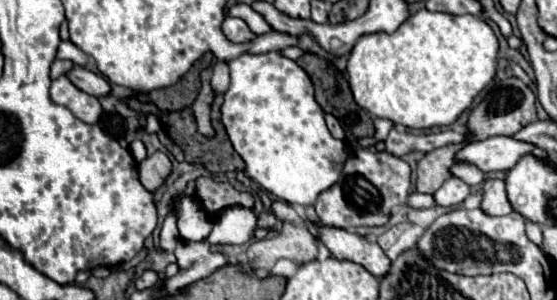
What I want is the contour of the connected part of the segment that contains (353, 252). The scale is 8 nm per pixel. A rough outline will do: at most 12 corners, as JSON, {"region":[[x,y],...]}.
{"region":[[321,227],[337,259],[359,263],[377,279],[391,261],[377,243],[337,227]]}

